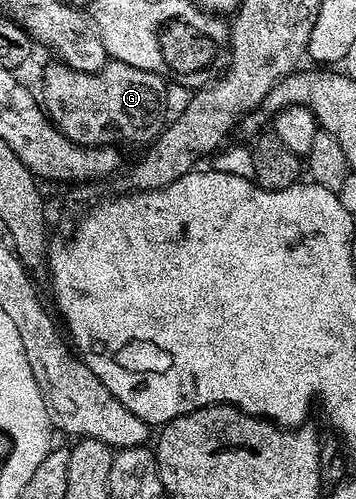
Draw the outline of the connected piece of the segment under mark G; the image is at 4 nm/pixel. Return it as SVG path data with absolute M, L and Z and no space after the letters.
M112 60L106 61L105 67L99 73L83 73L71 69L65 63L54 63L43 72L39 96L50 121L76 146L103 146L121 142L145 142L144 144L149 144L154 138L158 138L161 131L165 129L167 125L166 79L147 72L143 68L131 68L131 64Z

